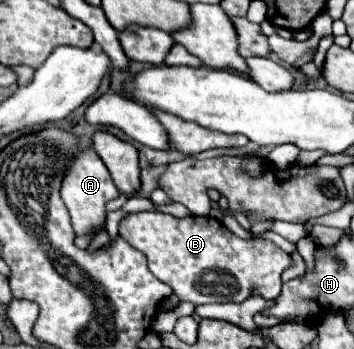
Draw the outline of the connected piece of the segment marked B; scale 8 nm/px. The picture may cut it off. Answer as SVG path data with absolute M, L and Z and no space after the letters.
M141 212L127 214L119 222L119 236L149 260L149 270L173 288L183 302L243 302L257 288L265 300L281 292L281 272L291 266L291 258L265 238L243 240L209 216L175 218L171 214Z

